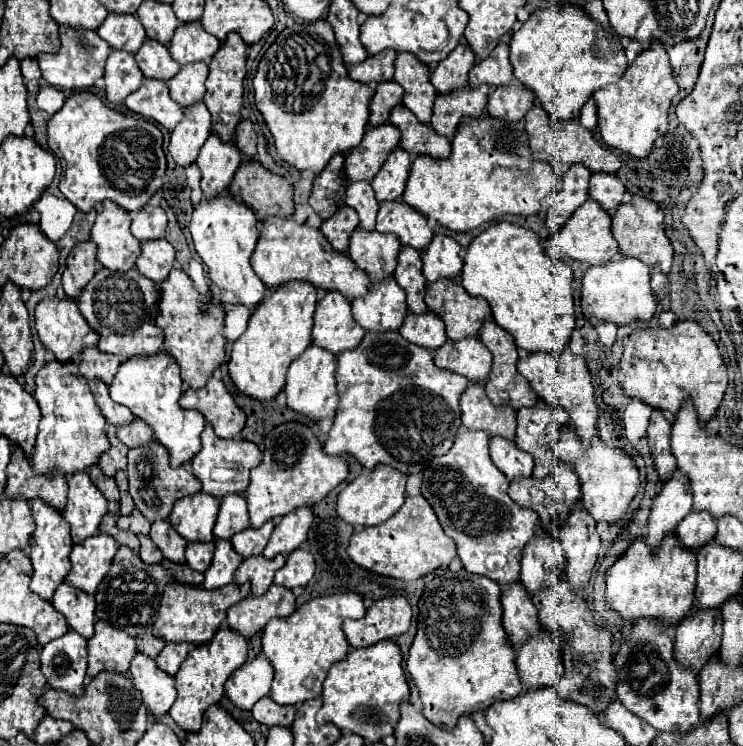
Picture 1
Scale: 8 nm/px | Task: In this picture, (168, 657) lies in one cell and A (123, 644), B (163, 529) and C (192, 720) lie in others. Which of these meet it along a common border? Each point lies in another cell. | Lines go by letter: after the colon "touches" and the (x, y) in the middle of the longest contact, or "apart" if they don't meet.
A: apart
B: apart
C: touches (183, 661)

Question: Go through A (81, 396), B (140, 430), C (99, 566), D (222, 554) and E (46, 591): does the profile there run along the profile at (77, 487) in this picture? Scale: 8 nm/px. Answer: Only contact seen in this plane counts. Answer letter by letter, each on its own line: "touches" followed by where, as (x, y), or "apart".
A: touches (77, 471)
B: apart
C: touches (85, 539)
D: apart
E: touches (68, 525)

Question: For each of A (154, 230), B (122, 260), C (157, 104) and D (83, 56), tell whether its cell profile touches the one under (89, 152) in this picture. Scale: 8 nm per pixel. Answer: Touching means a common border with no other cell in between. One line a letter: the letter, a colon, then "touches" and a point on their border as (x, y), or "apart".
A: touches (140, 208)
B: touches (115, 203)
C: touches (149, 120)
D: touches (78, 90)

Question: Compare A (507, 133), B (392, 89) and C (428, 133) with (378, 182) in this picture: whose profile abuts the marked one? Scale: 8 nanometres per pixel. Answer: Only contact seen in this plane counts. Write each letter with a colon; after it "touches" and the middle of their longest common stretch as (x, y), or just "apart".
A: touches (407, 177)
B: apart
C: touches (405, 150)

